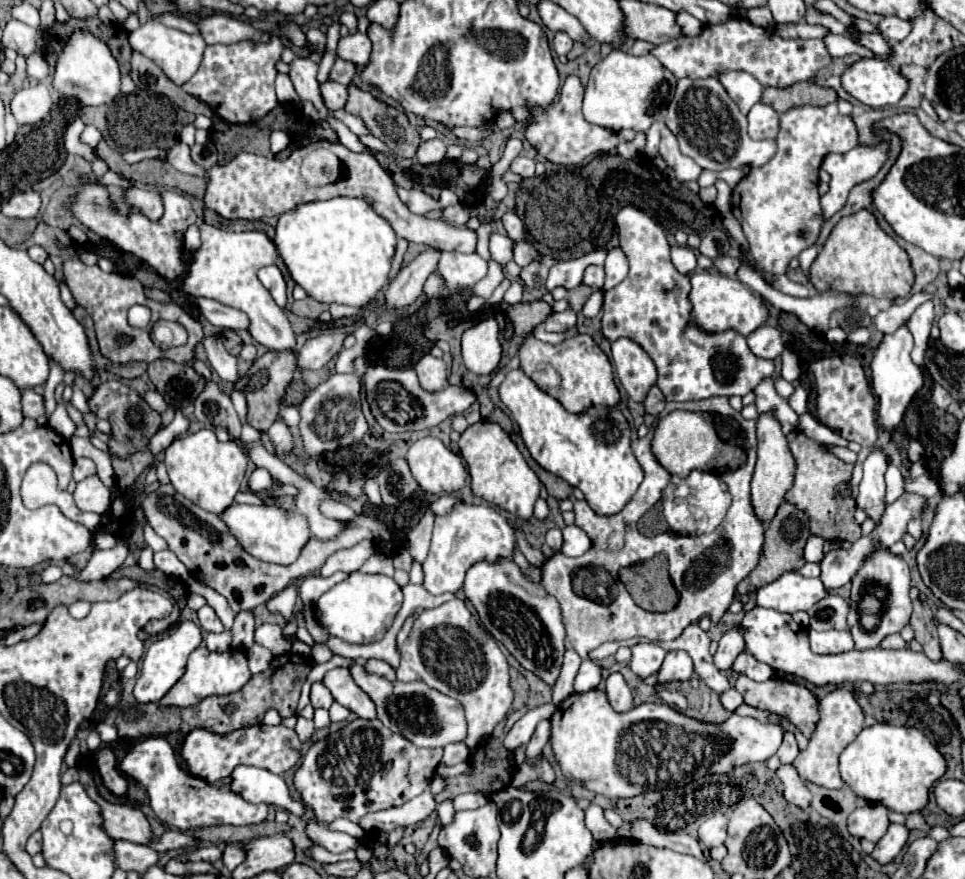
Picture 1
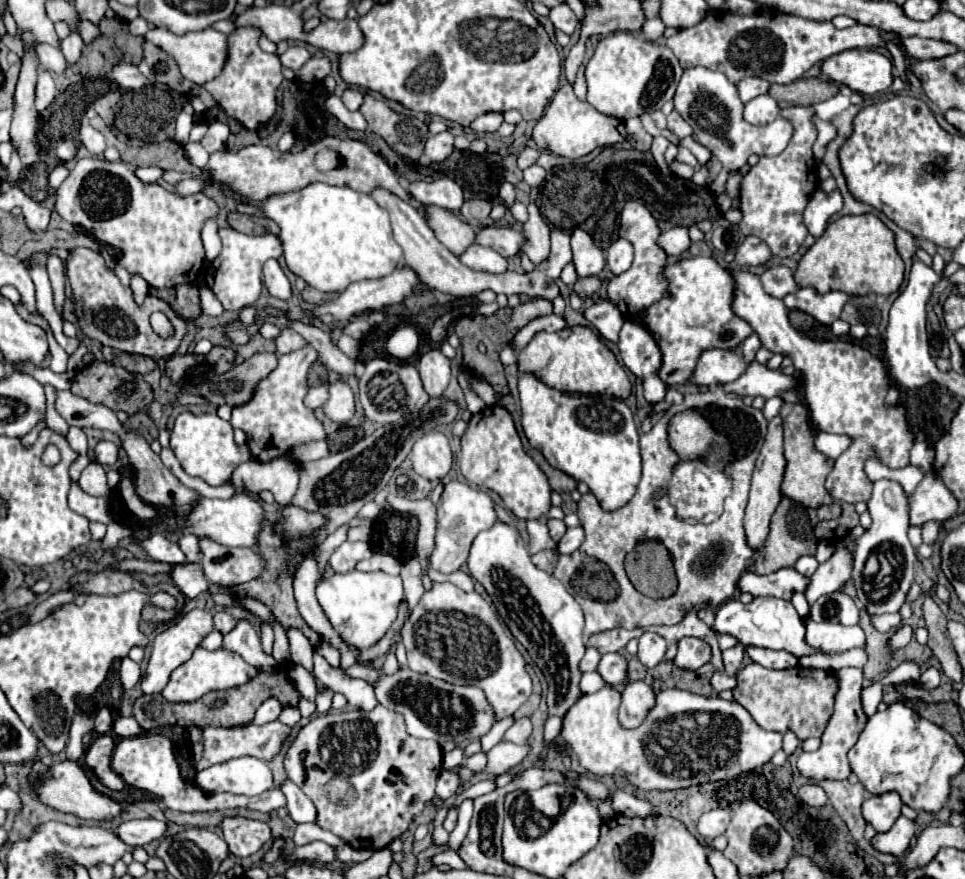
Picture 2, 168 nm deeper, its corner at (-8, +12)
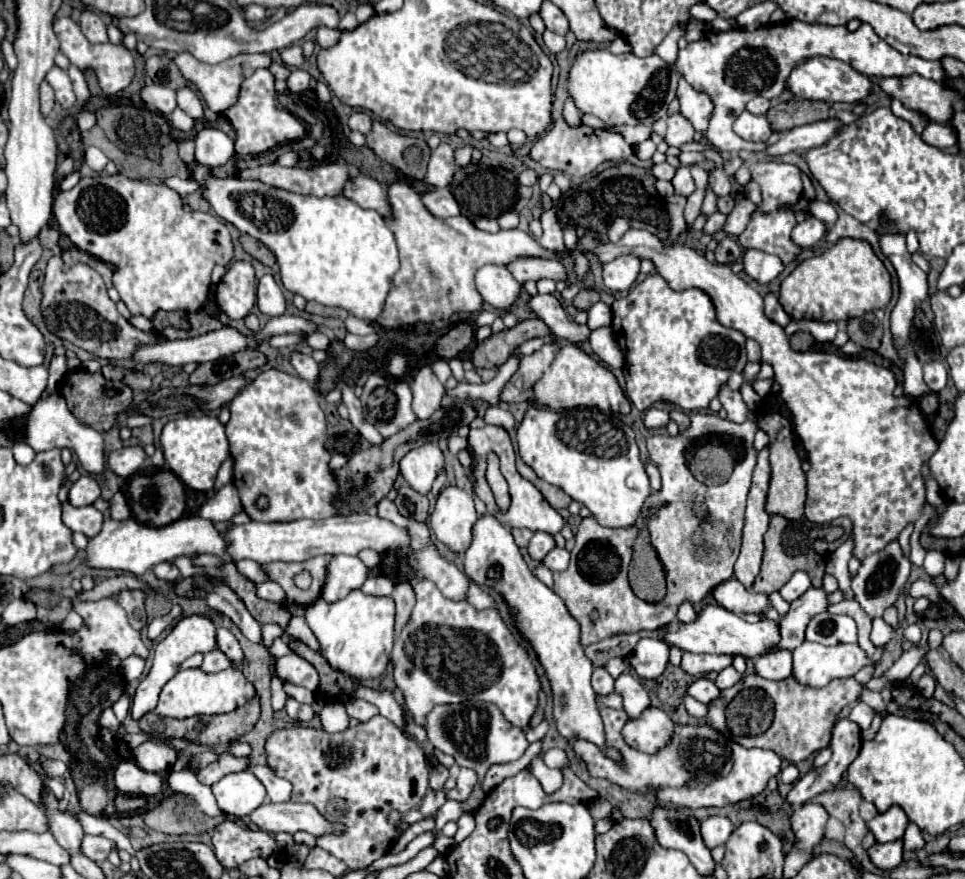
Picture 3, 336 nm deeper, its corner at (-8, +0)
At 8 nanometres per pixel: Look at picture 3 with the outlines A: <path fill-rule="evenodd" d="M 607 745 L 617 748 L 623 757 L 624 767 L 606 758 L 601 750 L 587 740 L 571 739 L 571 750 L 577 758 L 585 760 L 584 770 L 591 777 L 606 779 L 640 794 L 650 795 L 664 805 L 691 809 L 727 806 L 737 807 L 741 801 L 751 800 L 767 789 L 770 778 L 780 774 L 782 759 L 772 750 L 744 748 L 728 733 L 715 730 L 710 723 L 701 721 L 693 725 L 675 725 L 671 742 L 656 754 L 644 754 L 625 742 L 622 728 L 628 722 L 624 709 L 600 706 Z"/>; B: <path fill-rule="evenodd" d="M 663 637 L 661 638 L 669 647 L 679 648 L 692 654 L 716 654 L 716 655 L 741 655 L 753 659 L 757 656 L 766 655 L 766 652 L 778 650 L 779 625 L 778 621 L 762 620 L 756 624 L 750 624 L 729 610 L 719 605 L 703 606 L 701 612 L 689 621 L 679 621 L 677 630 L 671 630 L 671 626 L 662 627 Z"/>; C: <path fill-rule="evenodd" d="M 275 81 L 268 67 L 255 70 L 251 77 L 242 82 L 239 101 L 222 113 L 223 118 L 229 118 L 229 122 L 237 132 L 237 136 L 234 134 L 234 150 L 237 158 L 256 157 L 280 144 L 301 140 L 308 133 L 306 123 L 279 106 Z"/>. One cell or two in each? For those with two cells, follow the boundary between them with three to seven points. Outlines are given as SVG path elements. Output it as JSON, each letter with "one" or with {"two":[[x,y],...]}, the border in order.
{"A":"one","B":"one","C":"one"}

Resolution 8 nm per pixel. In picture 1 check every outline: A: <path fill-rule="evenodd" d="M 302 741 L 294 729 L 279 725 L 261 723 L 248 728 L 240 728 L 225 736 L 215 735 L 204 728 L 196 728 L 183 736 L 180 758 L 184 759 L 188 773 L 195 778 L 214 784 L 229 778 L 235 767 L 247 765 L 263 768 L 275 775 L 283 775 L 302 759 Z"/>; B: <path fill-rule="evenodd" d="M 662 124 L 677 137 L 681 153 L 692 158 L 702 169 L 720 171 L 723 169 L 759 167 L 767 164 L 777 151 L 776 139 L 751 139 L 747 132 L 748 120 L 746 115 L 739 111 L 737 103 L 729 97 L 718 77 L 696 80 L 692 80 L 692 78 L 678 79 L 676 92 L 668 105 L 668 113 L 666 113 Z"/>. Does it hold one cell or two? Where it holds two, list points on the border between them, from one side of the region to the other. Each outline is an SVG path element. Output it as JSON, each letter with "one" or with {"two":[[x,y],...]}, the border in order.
{"A":"one","B":"one"}

